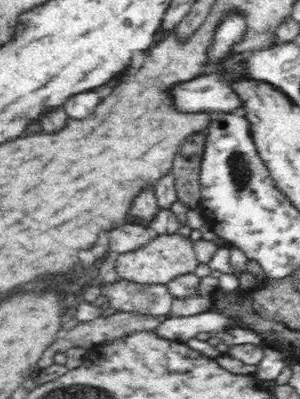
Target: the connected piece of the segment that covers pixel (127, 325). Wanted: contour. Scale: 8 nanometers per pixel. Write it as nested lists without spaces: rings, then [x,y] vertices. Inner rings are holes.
[[[136,311],[115,312],[104,316],[80,322],[73,329],[64,331],[62,339],[56,339],[52,347],[46,349],[42,359],[38,361],[38,367],[46,369],[53,364],[53,357],[57,352],[65,352],[70,347],[80,346],[86,349],[109,343],[118,338],[125,338],[138,332],[152,332],[158,327],[164,316],[144,315]]]

